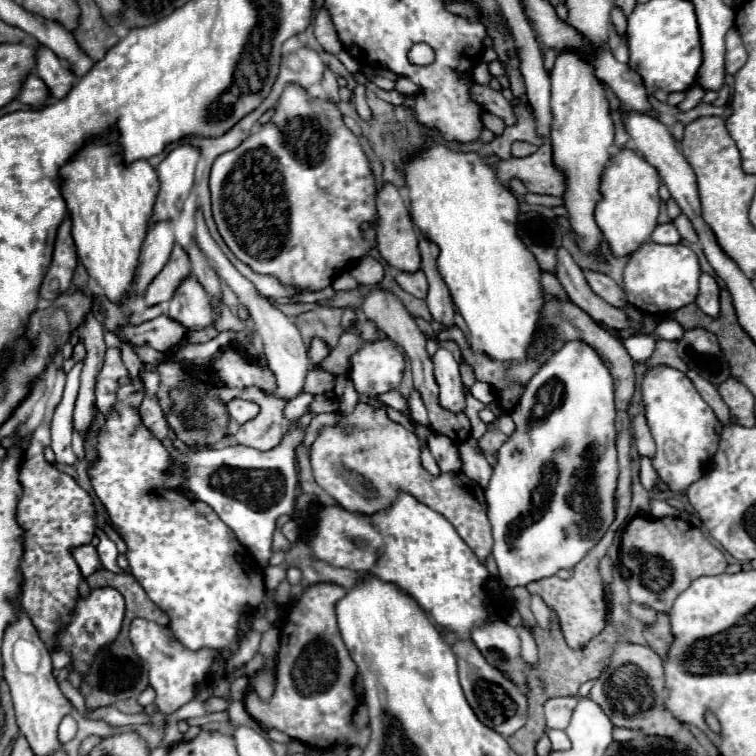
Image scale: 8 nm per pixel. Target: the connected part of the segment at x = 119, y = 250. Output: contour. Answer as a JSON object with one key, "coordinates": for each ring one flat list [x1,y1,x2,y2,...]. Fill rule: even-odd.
{"coordinates":[[111,133,109,137,87,143,67,165,63,165,61,179,61,191,71,213,73,239,83,267,101,285,109,301,129,301,137,257,159,191,155,169,147,161,135,161,125,167,115,147,115,133]]}

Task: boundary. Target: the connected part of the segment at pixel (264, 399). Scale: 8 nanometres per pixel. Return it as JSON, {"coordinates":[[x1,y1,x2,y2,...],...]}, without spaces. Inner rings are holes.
{"coordinates":[[207,385,201,391,209,393,228,403,232,399,239,397,251,401,257,401,261,405,261,411,255,419,243,423,235,435,239,445,253,447,259,451,269,451,281,443,281,437,285,435,285,417,283,417,283,407,285,401,275,399,273,395,265,395,257,387,236,389]]}

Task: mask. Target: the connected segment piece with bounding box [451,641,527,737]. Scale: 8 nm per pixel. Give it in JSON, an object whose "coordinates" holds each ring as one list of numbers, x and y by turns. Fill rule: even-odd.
{"coordinates":[[459,641,451,649,459,661,459,683,467,697,467,703,475,711,477,719,485,727,501,733,503,737,509,737,517,729,521,729,525,725,525,717,527,717,527,697,521,695,519,689,501,675,501,671,491,667,471,641]]}

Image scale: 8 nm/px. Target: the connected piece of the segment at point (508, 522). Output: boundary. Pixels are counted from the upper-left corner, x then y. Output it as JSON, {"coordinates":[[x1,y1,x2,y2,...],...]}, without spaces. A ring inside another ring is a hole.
{"coordinates":[[567,341,541,369,537,375,533,375,533,379,529,381,529,385,525,387,525,393,521,395,521,401,513,407,513,411,509,413,515,421,515,431,513,435,501,445,501,449,497,451,497,465,493,467,493,477,485,489,485,501,487,501,487,517,489,523,493,527,493,557,497,561,499,567,499,577,507,587,517,587,517,585,527,585,531,581,539,581,545,577,553,577,557,575,557,571,561,569,573,569,581,559,587,557,589,549,593,549,593,545,597,545,597,537,605,535,609,525,615,521,615,505,617,505,617,479,619,479,619,465,617,465,617,451,615,451,615,403,613,403,613,379,609,375,609,369,603,365,603,361,597,357,595,349,585,345,585,341],[593,445,593,449,597,449,597,465,593,465,593,477,597,477,597,517,601,517,601,525,597,525,597,529,593,529,593,533,589,533,589,539,585,537,585,525,581,525,581,513,573,513,573,509,569,509,569,501,565,501,565,497,569,495,569,489,577,489,577,473,583,469,585,461,581,457,581,453]]}

